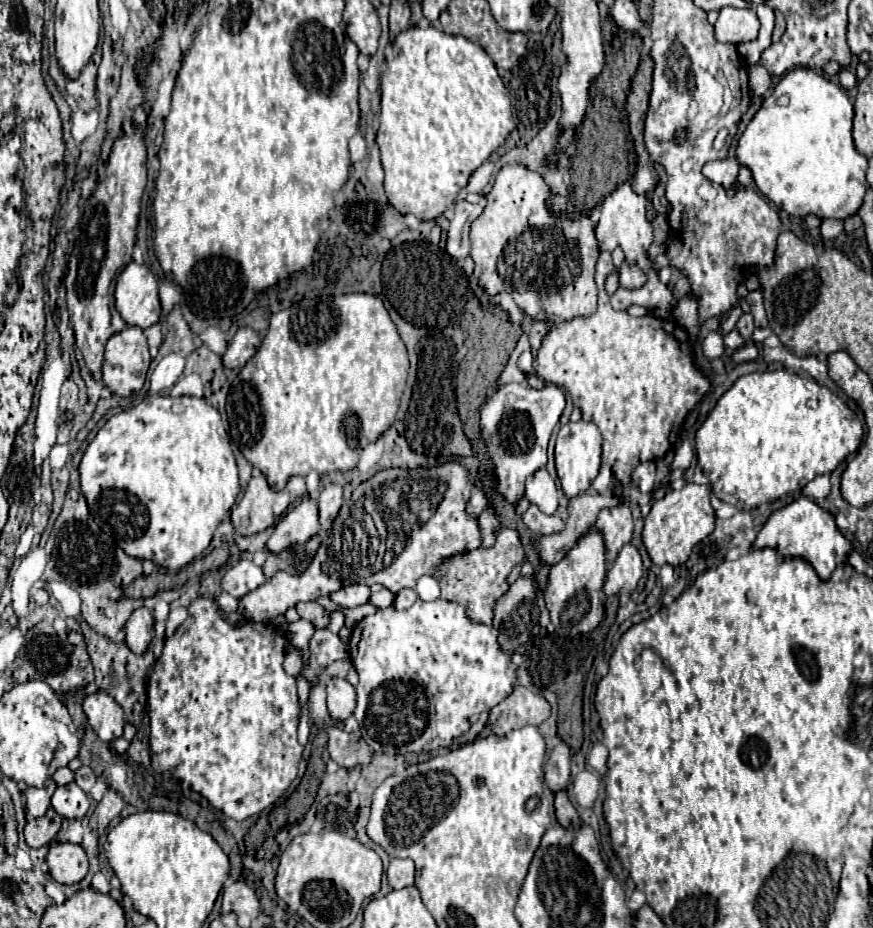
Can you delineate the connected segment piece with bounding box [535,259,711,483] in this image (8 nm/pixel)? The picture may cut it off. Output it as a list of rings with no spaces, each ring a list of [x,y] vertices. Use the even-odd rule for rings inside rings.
[[[601,259],[597,261],[597,283],[601,283],[601,293],[599,293],[599,305],[597,305],[597,311],[591,315],[591,317],[575,317],[573,321],[567,321],[567,323],[559,323],[555,327],[551,327],[551,331],[545,335],[543,339],[543,345],[541,349],[537,351],[537,357],[535,357],[535,373],[547,381],[547,383],[553,383],[553,385],[559,385],[559,387],[565,387],[567,393],[571,395],[575,407],[579,407],[583,411],[583,421],[591,421],[599,427],[601,435],[603,435],[603,443],[605,443],[605,449],[603,449],[603,461],[611,463],[611,469],[613,469],[613,475],[617,477],[617,481],[621,483],[629,483],[631,479],[631,471],[639,465],[639,463],[645,463],[645,461],[653,461],[653,459],[661,459],[665,457],[665,453],[673,447],[671,439],[675,435],[675,431],[683,425],[685,417],[697,407],[697,403],[701,401],[701,397],[709,391],[711,383],[709,379],[697,369],[697,365],[693,363],[693,353],[691,353],[691,343],[685,335],[685,331],[681,331],[675,323],[665,323],[663,319],[657,319],[653,315],[645,315],[645,317],[629,317],[625,311],[615,311],[609,303],[609,297],[603,289],[603,275],[605,269],[601,269]]]

